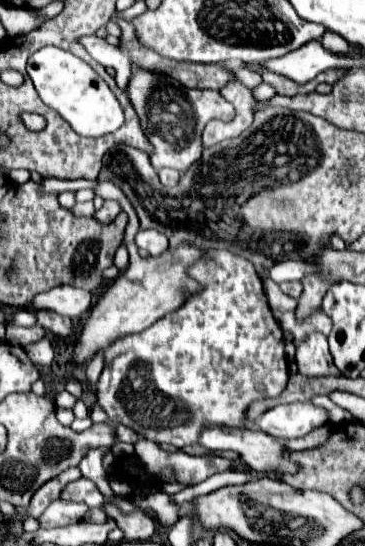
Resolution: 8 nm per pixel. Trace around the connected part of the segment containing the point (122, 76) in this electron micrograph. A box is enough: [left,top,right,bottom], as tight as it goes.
[81,36,133,90]

